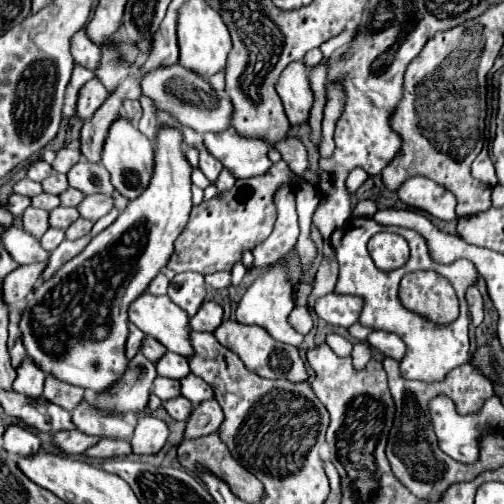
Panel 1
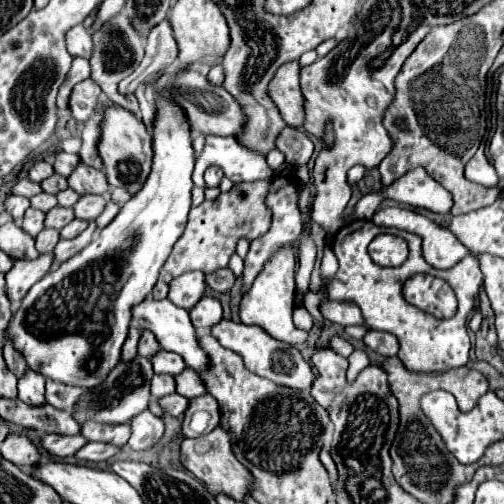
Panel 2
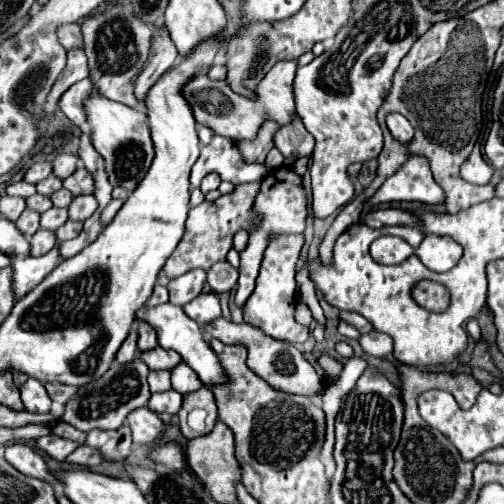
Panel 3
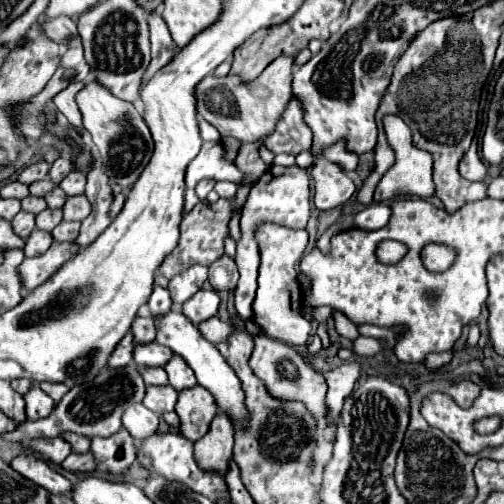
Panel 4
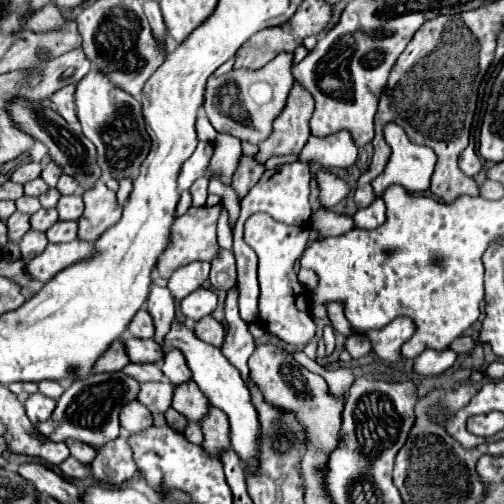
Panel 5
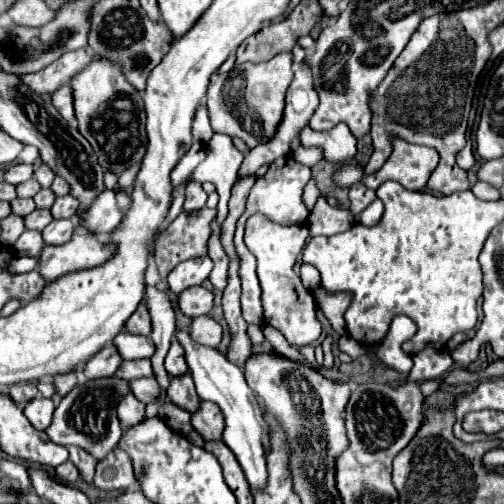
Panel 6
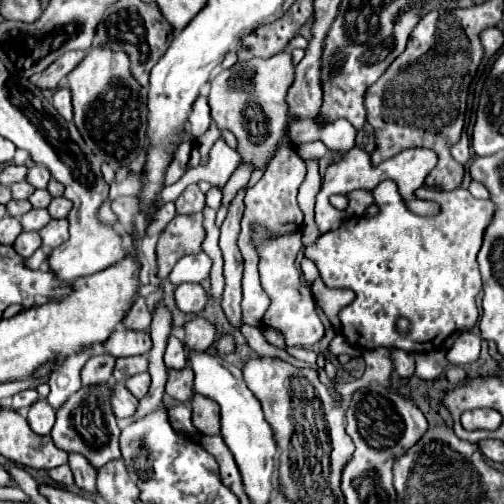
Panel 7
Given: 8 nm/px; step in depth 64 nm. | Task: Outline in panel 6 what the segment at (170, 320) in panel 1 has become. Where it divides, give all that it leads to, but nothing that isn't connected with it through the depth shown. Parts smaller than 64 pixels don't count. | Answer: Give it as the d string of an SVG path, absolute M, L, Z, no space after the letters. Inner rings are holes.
M176 330L174 340L180 342L184 348L184 356L188 362L188 368L192 372L198 396L202 400L210 400L220 406L226 418L226 428L224 428L224 444L236 454L236 460L240 462L246 480L252 490L264 488L264 480L268 476L266 472L266 452L270 448L270 438L268 438L268 424L262 418L262 408L250 390L250 386L244 380L244 372L236 368L236 364L228 362L224 354L220 354L216 348L202 346L190 338L188 332Z

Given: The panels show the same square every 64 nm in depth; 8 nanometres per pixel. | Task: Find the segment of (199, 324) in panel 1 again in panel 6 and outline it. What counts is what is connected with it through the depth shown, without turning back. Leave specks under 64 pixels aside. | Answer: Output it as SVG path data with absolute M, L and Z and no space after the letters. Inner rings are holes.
M202 286L188 288L188 292L182 292L178 296L180 310L190 318L208 314L212 310L212 304L214 304L214 294Z

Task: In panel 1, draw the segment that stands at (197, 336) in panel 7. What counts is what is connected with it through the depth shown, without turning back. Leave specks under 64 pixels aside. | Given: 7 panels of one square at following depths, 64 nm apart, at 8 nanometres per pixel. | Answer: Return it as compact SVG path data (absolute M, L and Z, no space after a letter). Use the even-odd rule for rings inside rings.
M224 320L220 324L220 328L214 332L214 336L218 338L218 342L222 346L236 352L248 370L256 372L262 378L288 378L288 380L306 380L308 378L308 370L306 370L304 360L300 358L298 348L274 340L260 326L246 326L236 320Z

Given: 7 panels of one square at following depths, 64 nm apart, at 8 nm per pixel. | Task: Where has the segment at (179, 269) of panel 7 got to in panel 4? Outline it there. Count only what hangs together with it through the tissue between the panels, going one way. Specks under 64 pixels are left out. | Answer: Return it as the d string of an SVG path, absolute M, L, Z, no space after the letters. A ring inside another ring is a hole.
M196 264L196 268L188 268L188 272L182 272L180 276L174 276L168 284L172 302L174 304L184 304L190 296L194 296L202 288L206 278L208 278L208 268L198 266L198 264Z

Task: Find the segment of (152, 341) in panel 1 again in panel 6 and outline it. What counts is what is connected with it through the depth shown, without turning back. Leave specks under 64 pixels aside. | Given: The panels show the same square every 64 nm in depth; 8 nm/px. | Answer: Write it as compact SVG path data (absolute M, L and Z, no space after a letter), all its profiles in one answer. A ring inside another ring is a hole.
M142 302L136 312L130 316L130 320L126 322L126 330L130 334L140 334L140 336L150 336L152 328L150 328L150 316L148 316L148 308L146 302Z

